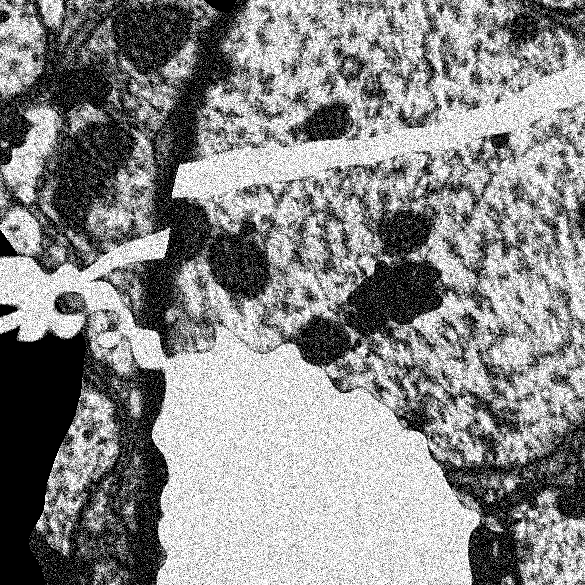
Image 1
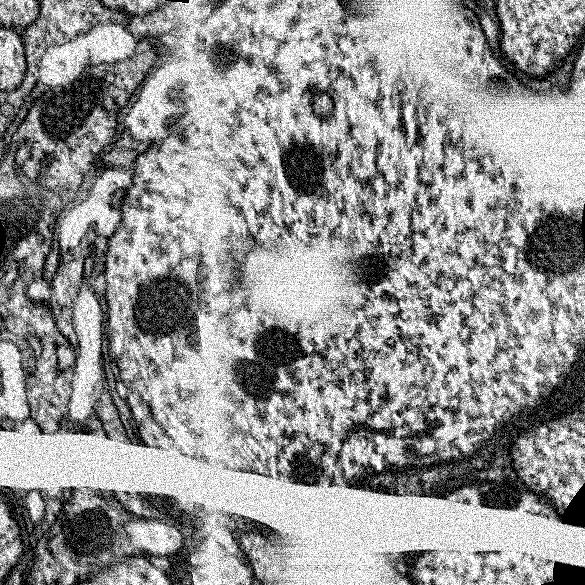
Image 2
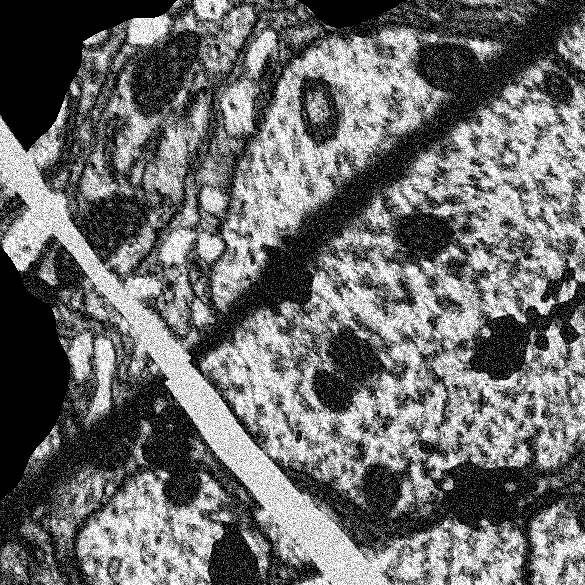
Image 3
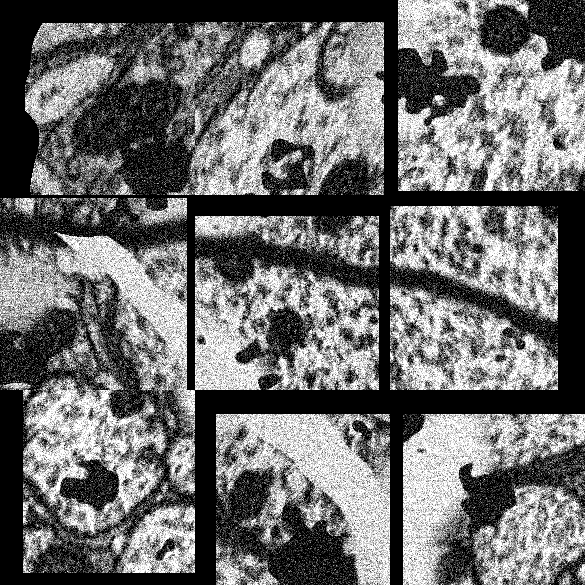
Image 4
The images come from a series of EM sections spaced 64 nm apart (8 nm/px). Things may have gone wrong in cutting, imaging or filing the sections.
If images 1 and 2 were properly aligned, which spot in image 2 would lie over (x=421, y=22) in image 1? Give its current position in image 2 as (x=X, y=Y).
(x=401, y=69)

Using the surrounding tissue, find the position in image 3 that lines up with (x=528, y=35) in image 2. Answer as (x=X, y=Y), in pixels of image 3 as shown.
(x=583, y=37)

